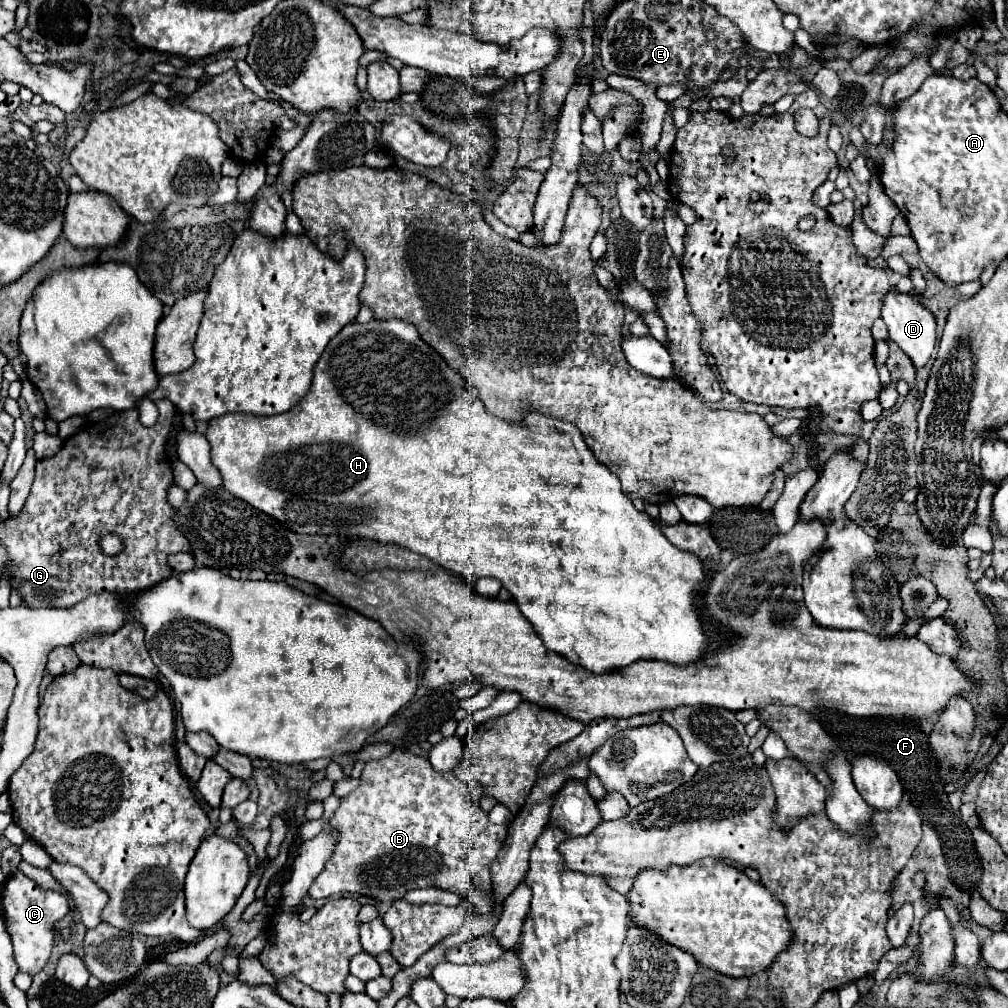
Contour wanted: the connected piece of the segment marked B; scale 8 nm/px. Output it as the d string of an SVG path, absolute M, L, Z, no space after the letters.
M396 749L390 757L368 761L362 771L360 787L342 799L340 809L330 819L328 827L338 827L340 841L326 869L312 883L310 897L324 899L348 891L378 901L396 901L410 889L440 887L458 893L476 915L492 915L496 901L490 881L490 861L494 861L498 849L502 849L506 827L494 825L488 819L488 813L480 809L482 797L482 785L470 787L458 781L454 773L438 773L422 755Z

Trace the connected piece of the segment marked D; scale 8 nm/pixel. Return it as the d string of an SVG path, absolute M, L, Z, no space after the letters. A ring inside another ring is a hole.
M890 289L888 295L884 297L884 305L882 305L882 319L888 325L888 333L890 339L912 359L916 369L922 369L936 345L936 321L934 315L920 303L914 303L914 295L910 293L898 293L896 289Z

